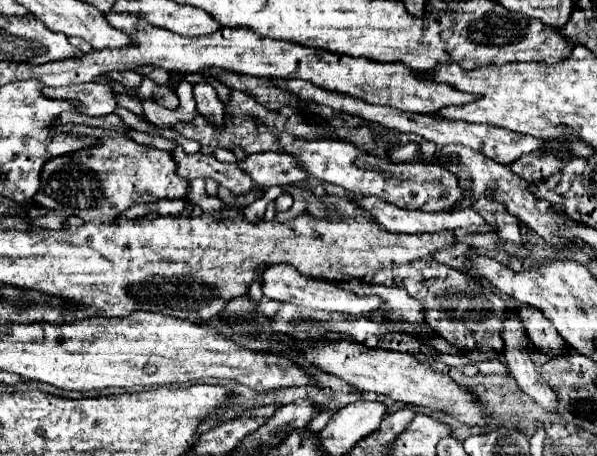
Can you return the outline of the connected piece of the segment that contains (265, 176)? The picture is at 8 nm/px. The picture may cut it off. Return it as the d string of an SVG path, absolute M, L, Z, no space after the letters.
M256 153L244 161L238 161L238 167L250 173L254 183L260 187L272 187L298 183L308 177L308 173L304 169L298 169L294 161L294 157L284 153Z

